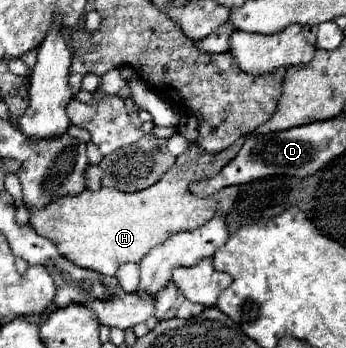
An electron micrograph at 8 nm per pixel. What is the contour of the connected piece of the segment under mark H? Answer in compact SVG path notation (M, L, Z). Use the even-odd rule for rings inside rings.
M239 138L239 142L233 142L219 154L205 154L197 146L187 148L185 154L177 156L175 166L155 186L149 186L143 192L125 194L115 188L103 186L97 192L83 190L81 194L61 196L57 200L51 200L43 208L29 204L23 206L29 212L29 224L33 226L33 230L39 236L51 240L63 258L67 258L75 266L113 276L119 264L139 262L147 254L147 250L151 250L151 246L157 246L171 234L195 230L209 222L215 212L229 212L239 188L223 188L209 198L197 198L189 192L189 182L217 174L231 158L235 158L241 144L243 138Z

